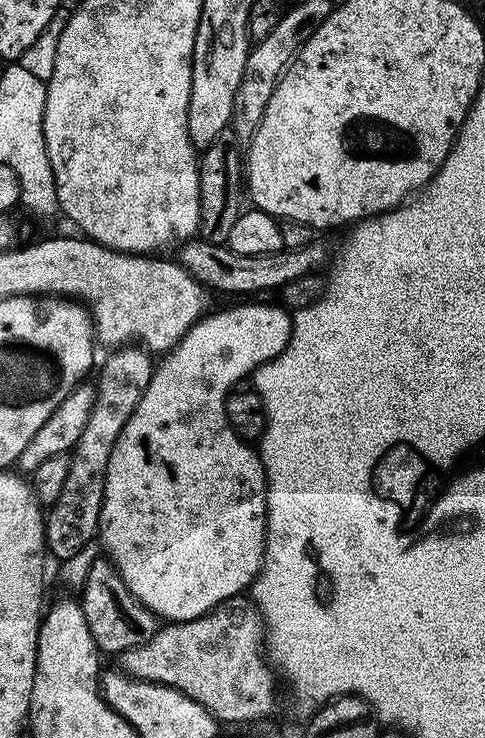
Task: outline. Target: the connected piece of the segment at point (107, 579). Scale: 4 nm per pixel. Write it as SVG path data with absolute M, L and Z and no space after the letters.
M107 558L96 560L94 566L90 566L90 574L86 574L86 582L79 593L78 603L86 614L86 626L90 626L90 634L101 653L119 654L142 646L150 642L150 638L154 638L158 617L128 589L115 564Z

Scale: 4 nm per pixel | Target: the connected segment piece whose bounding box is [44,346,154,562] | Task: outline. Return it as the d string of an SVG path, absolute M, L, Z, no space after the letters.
M120 346L113 352L116 353L100 372L100 381L95 381L94 410L90 410L86 430L82 430L82 438L78 438L71 453L62 494L58 494L46 512L44 542L47 551L52 551L60 562L74 558L82 546L97 539L110 454L118 442L118 434L122 434L126 422L130 422L130 414L134 414L138 402L142 402L142 394L146 394L146 386L150 386L154 371L153 353L143 346Z

